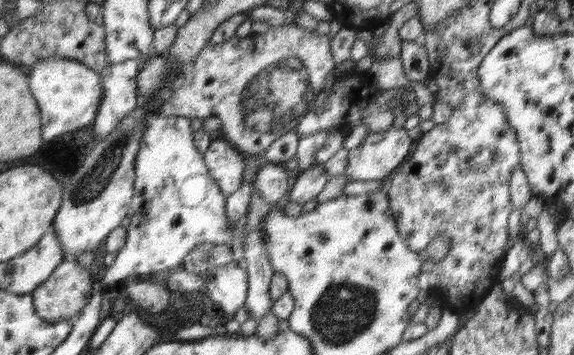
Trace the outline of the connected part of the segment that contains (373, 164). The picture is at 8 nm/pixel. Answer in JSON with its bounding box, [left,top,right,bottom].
[342,126,412,181]

